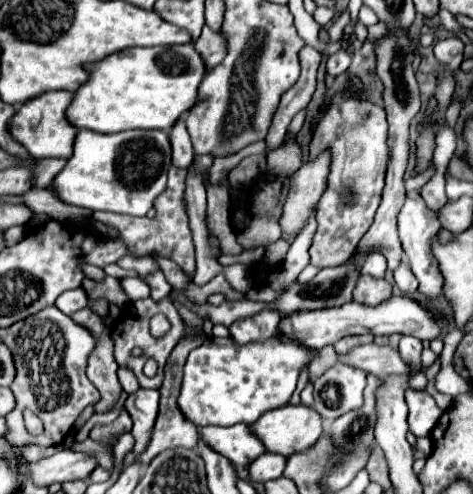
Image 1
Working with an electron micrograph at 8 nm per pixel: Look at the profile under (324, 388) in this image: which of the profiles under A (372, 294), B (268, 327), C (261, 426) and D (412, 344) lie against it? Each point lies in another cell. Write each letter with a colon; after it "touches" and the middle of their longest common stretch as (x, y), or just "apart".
A: apart
B: apart
C: touches (319, 414)
D: apart

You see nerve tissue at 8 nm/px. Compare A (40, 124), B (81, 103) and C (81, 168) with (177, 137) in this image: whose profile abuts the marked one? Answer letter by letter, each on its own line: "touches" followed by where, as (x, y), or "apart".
A: apart
B: touches (174, 122)
C: touches (170, 148)

